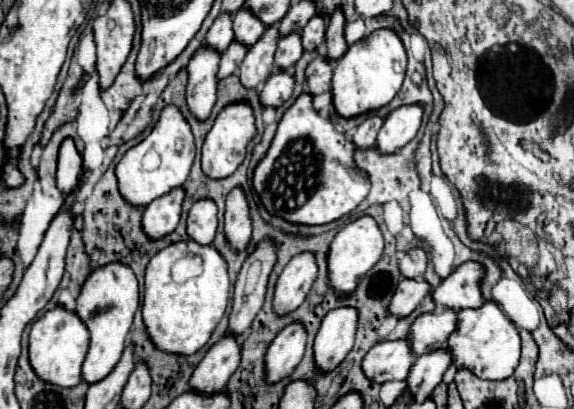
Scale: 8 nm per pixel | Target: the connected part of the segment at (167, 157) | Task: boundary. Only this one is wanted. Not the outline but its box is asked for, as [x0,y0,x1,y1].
[115,105,195,209]

